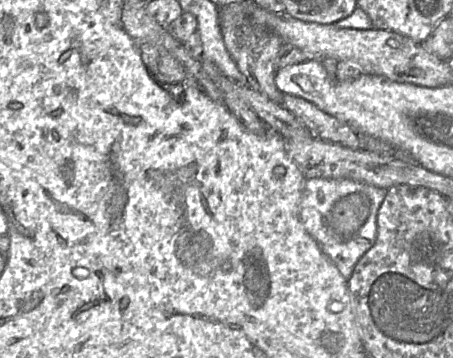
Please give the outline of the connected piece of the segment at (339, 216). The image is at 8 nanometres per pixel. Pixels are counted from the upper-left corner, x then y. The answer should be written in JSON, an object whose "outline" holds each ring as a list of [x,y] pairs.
{"outline":[[[307,178],[300,201],[300,219],[308,234],[349,280],[358,260],[376,243],[378,211],[386,189],[351,179]]]}

